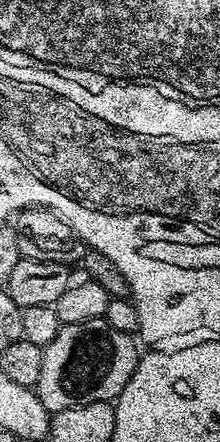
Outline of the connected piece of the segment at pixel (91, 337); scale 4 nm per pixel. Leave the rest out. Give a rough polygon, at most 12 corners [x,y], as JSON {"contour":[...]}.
{"contour":[[104,318],[61,326],[34,387],[50,412],[112,402],[133,335]]}

